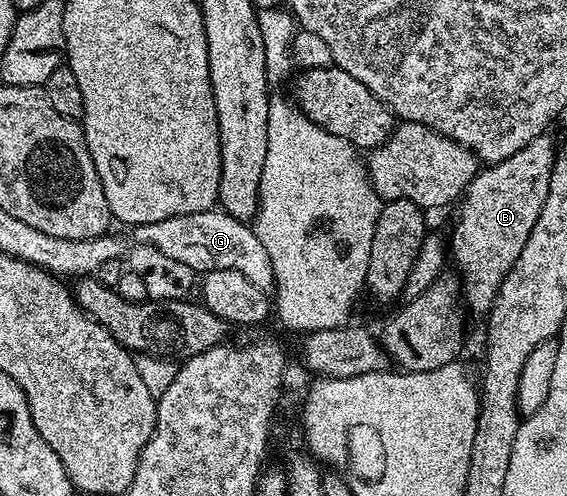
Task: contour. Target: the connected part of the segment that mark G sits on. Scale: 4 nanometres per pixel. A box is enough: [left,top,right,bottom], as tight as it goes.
[131,207,274,294]

